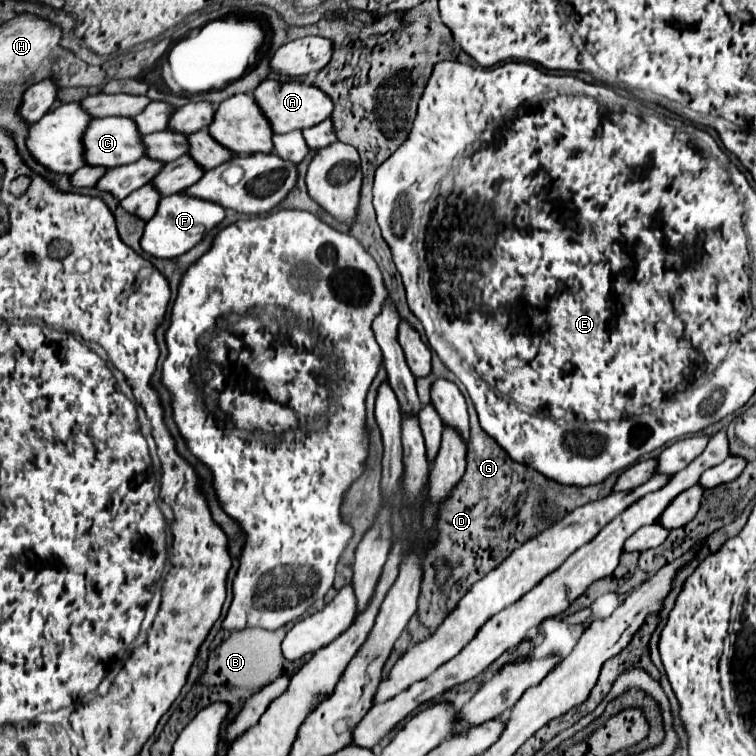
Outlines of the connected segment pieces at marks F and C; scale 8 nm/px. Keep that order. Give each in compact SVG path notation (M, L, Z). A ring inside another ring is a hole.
M183 192L165 196L157 208L157 214L145 226L141 248L157 258L177 258L189 252L195 244L199 244L209 230L221 224L223 218L225 218L225 208L209 200L197 200L195 196L185 196Z
M107 116L91 120L85 132L85 162L89 166L115 168L145 156L141 132L129 116Z

